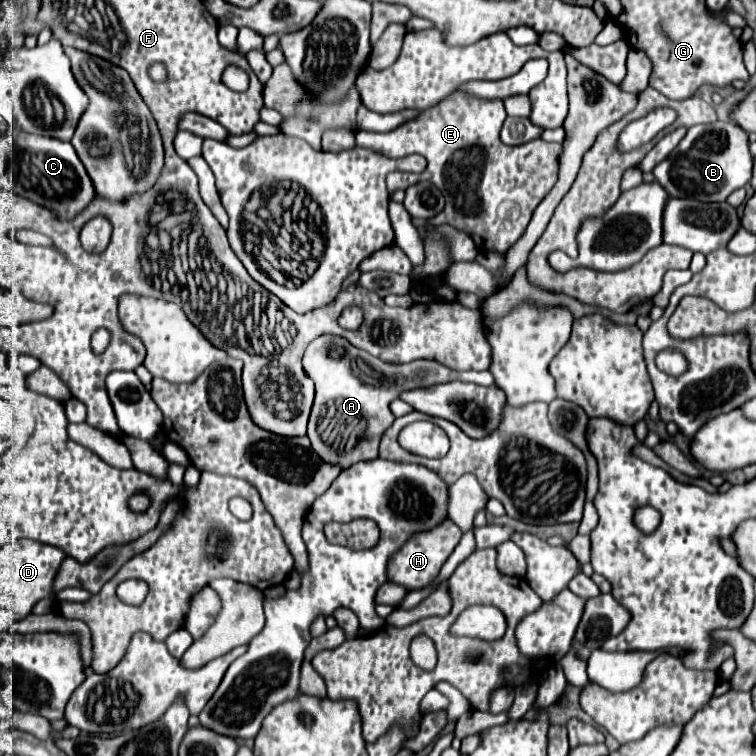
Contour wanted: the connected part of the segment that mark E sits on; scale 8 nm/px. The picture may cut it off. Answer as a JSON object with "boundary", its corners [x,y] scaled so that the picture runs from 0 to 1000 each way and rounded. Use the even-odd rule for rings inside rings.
{"boundary":[[[599,120],[575,142],[554,149],[515,176],[472,173],[472,192],[504,200],[517,210],[554,202],[565,210],[560,229],[520,226],[512,237],[515,257],[554,239],[573,239],[583,247],[589,276],[575,292],[599,292],[599,300],[623,311],[631,329],[657,329],[668,335],[694,306],[708,274],[729,253],[739,229],[739,189],[708,184],[673,194],[663,189],[660,173],[671,149],[663,131],[634,131]]]}

